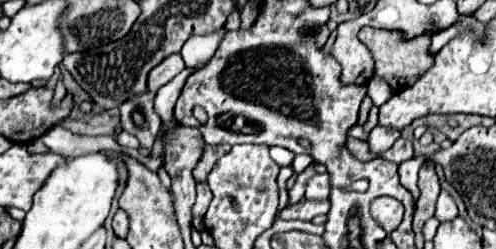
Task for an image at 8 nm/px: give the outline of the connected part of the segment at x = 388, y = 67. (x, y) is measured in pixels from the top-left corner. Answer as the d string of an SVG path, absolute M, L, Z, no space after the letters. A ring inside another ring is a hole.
M363 27L359 31L359 39L373 53L373 59L375 59L375 75L381 77L383 81L387 81L393 91L403 91L405 87L411 87L411 83L415 79L419 79L431 67L431 63L433 63L433 57L427 53L431 35L421 35L421 37L413 39L413 41L403 41L393 31L381 31L381 29Z

